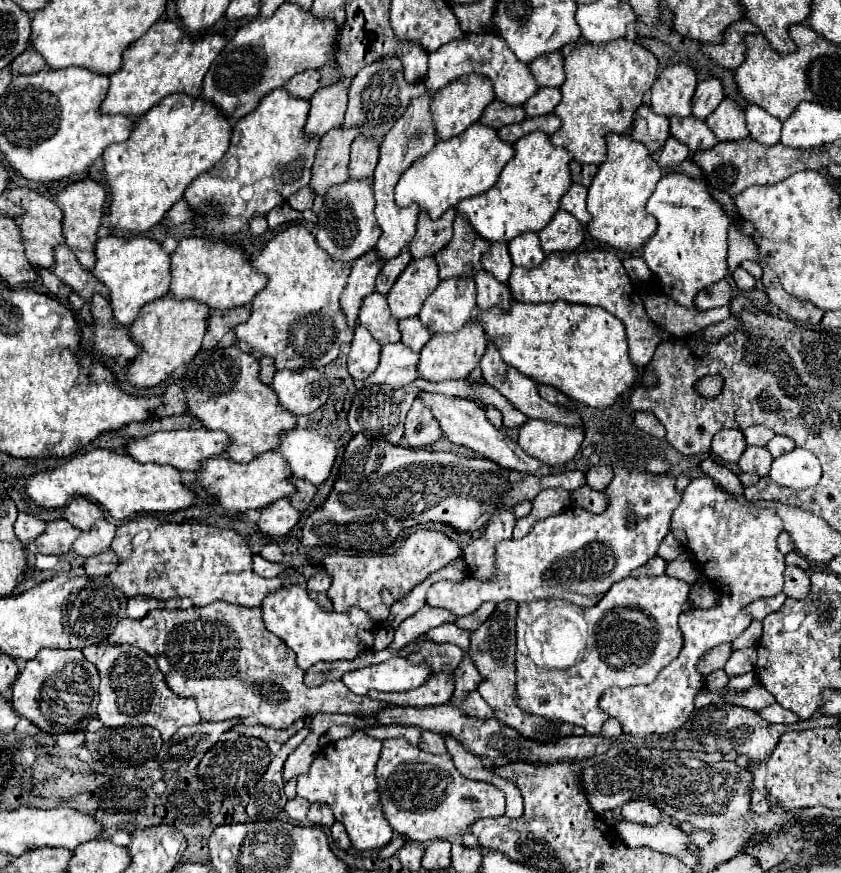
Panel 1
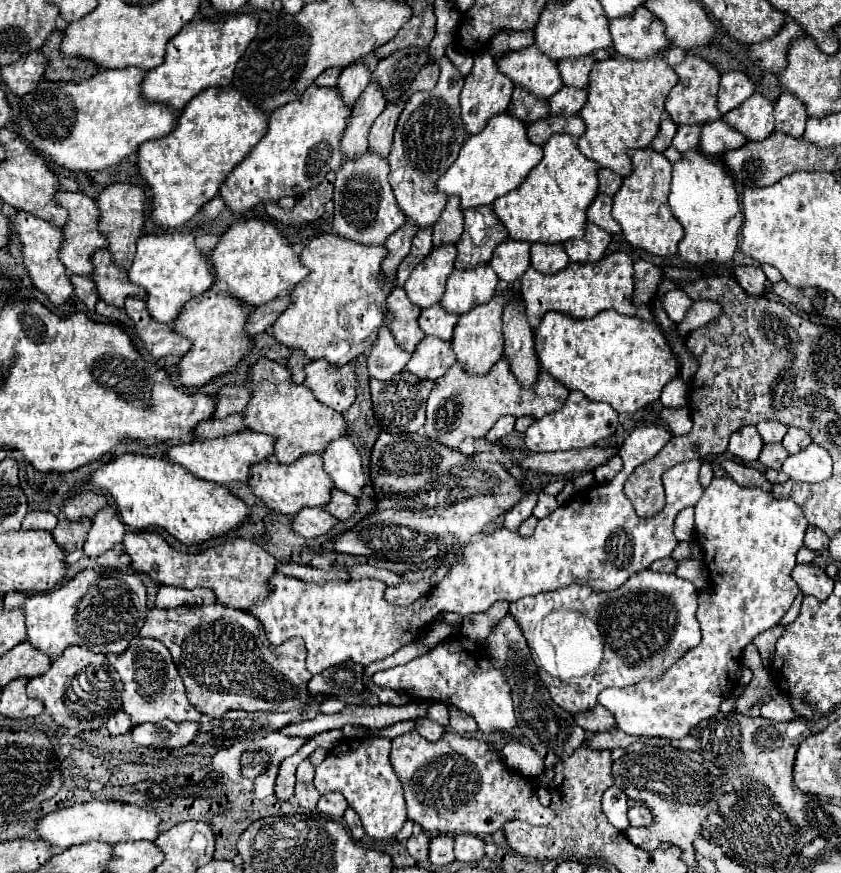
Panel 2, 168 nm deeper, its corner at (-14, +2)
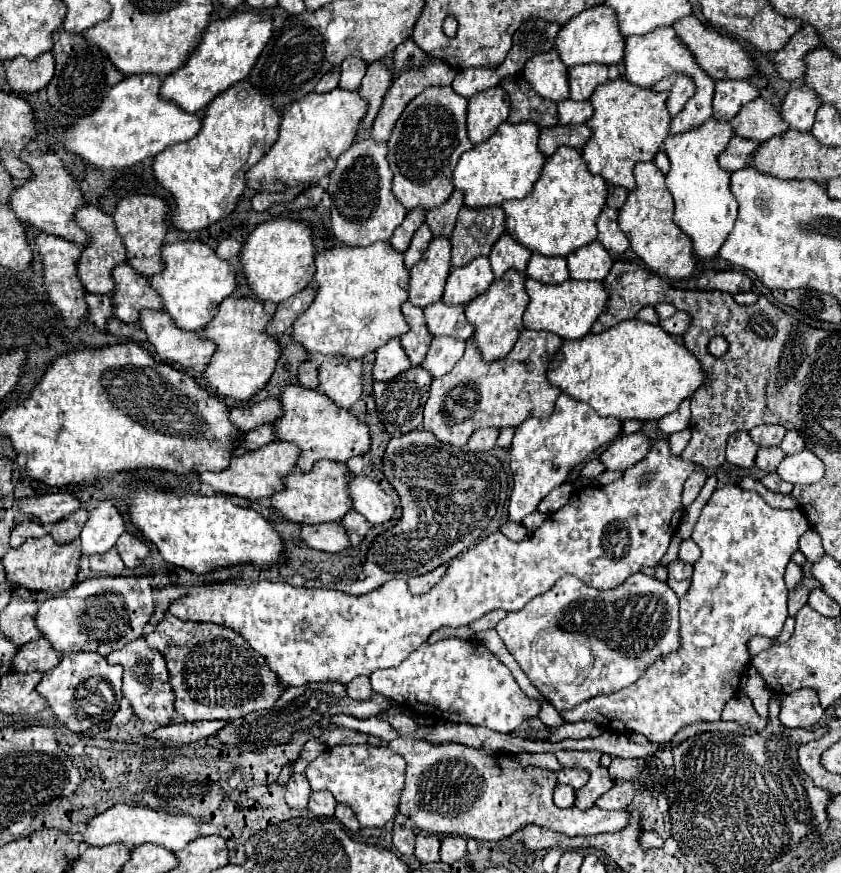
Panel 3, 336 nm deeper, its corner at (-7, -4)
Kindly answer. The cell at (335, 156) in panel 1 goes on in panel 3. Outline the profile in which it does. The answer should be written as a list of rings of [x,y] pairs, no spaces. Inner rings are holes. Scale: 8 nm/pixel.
[[[375,60],[367,66],[367,74],[363,76],[359,94],[363,94],[363,98],[369,102],[369,112],[367,112],[365,120],[361,122],[361,128],[369,128],[373,124],[373,120],[381,108],[383,96],[391,86],[391,80],[393,80],[393,74],[385,64],[381,64],[381,60]]]

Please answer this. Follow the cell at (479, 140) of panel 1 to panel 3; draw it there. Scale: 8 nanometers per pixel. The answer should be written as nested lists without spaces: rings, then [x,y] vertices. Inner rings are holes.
[[[503,122],[489,140],[477,144],[473,150],[463,154],[463,158],[459,158],[459,164],[453,170],[453,184],[465,194],[465,206],[483,208],[497,206],[507,200],[525,198],[533,190],[533,184],[539,180],[545,164],[545,154],[539,150],[537,142],[537,124]]]

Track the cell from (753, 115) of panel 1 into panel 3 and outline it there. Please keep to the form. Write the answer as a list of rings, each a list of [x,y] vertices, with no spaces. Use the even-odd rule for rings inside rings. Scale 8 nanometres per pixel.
[[[801,82],[787,92],[781,106],[781,116],[793,130],[811,130],[819,106],[821,102],[817,92],[811,90],[805,82]]]

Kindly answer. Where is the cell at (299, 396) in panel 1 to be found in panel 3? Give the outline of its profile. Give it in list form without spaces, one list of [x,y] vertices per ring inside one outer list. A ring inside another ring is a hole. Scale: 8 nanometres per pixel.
[[[325,358],[319,368],[319,380],[319,390],[327,394],[337,406],[349,410],[363,392],[363,360]]]

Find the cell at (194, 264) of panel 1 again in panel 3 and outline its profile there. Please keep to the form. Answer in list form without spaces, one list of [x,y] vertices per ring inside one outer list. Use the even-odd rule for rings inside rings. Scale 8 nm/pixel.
[[[273,218],[259,224],[241,250],[241,264],[249,286],[263,302],[285,302],[293,294],[307,288],[315,274],[315,242],[311,228],[293,218]]]

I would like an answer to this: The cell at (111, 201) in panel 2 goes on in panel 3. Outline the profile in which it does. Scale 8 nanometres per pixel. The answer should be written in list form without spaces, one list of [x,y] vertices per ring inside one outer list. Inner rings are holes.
[[[131,196],[121,200],[115,208],[113,220],[117,224],[117,232],[125,240],[127,262],[145,276],[159,274],[159,270],[163,270],[161,248],[165,246],[165,236],[169,228],[167,214],[169,214],[169,204],[159,196]]]

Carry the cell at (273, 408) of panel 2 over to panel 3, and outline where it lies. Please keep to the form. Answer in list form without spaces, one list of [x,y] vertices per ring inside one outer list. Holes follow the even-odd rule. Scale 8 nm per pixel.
[[[287,386],[279,400],[285,406],[283,418],[275,422],[275,436],[279,440],[293,442],[301,448],[299,464],[297,468],[307,472],[313,468],[313,464],[321,458],[347,462],[353,456],[363,456],[371,448],[371,436],[369,426],[361,422],[357,416],[353,416],[349,410],[343,410],[331,402],[325,394],[319,390],[309,390],[303,386]]]

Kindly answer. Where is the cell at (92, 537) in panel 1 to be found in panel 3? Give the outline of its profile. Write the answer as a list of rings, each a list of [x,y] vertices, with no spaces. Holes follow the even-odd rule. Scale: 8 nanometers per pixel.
[[[109,500],[99,502],[91,510],[89,520],[85,522],[83,532],[81,532],[83,554],[87,554],[87,556],[103,554],[103,552],[111,550],[123,532],[125,532],[125,520],[123,520],[121,512]]]

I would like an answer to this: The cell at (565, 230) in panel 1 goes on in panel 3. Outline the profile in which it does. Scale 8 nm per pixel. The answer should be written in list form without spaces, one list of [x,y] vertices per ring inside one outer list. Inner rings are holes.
[[[591,242],[575,254],[569,254],[567,264],[573,280],[605,280],[613,260],[599,242]]]

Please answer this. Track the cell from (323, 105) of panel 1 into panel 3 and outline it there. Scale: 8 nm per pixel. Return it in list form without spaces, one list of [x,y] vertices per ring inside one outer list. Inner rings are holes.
[[[345,58],[341,64],[341,82],[339,86],[345,90],[357,90],[361,86],[361,78],[365,74],[367,62],[363,62],[361,58]]]

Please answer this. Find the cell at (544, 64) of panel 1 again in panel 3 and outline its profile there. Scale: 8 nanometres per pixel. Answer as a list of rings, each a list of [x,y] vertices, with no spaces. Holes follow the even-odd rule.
[[[581,64],[569,68],[569,86],[571,86],[571,96],[573,100],[589,100],[593,90],[607,82],[607,72],[609,68],[603,64]]]

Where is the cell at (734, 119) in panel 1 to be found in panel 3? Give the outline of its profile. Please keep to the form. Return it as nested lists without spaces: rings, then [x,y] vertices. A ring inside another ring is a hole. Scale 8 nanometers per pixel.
[[[757,98],[743,106],[739,114],[731,120],[731,126],[737,130],[739,136],[757,142],[765,142],[789,130],[783,118],[779,118],[779,110],[763,98]]]

